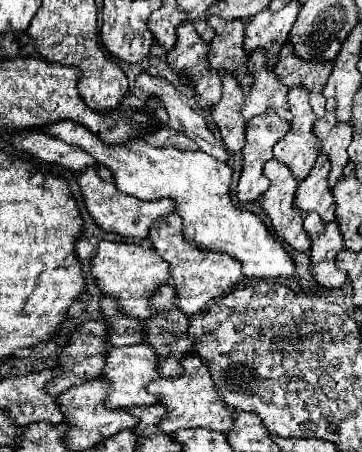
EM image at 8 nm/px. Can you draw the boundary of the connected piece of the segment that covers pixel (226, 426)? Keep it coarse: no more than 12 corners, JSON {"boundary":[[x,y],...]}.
{"boundary":[[197,356],[181,360],[179,378],[147,390],[167,416],[165,434],[179,428],[231,430],[211,374]]}

